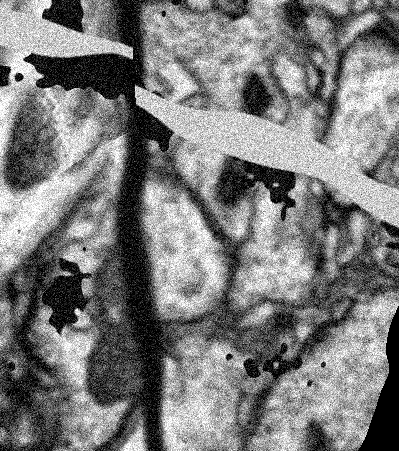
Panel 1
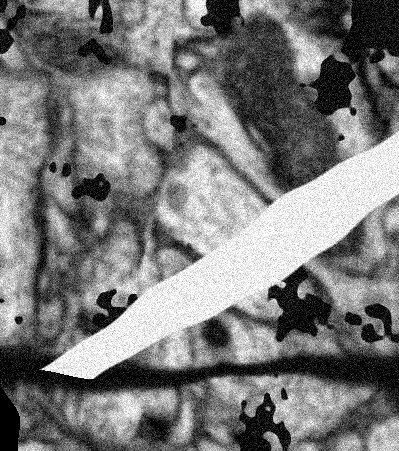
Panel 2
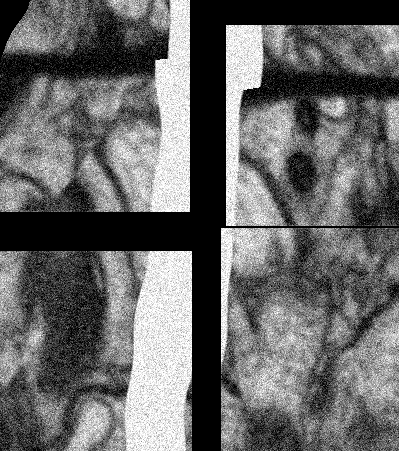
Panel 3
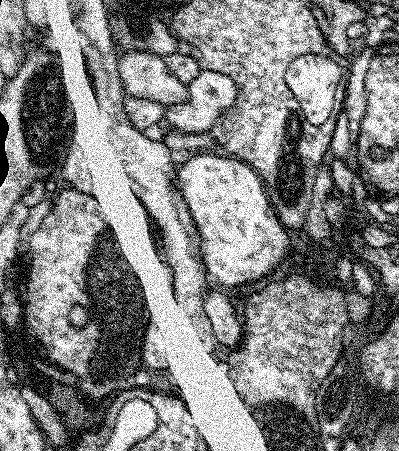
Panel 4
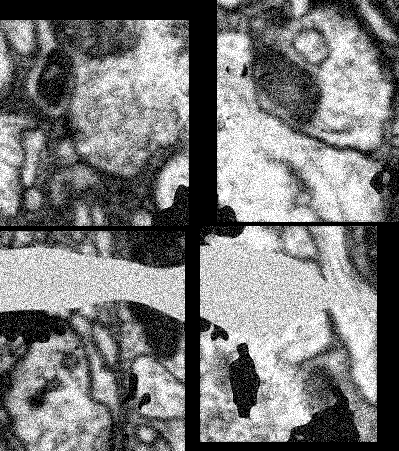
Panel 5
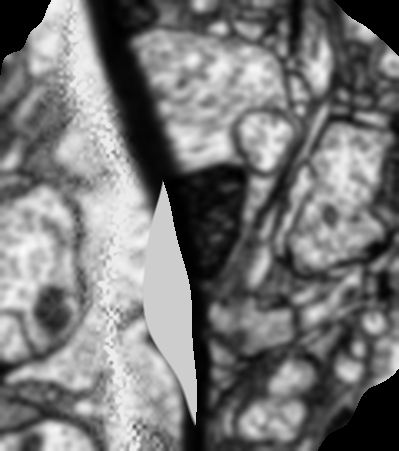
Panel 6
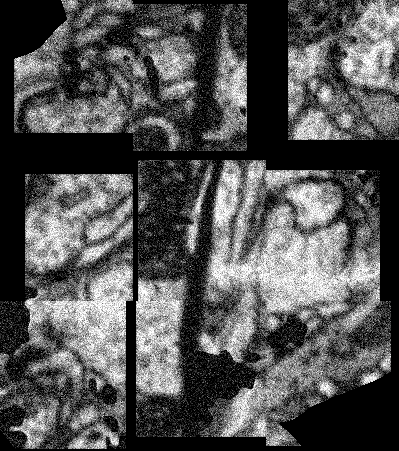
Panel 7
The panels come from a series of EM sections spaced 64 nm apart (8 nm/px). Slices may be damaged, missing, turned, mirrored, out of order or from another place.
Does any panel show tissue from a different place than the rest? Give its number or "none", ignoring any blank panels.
none

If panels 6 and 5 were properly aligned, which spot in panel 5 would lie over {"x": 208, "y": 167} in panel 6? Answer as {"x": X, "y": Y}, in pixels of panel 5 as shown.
{"x": 174, "y": 359}

